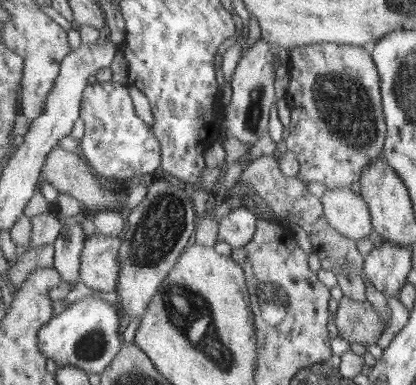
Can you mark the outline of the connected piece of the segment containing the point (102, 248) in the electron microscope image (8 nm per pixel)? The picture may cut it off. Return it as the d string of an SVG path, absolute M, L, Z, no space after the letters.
M96 231L86 242L80 279L87 288L102 293L117 292L120 285L123 241Z

